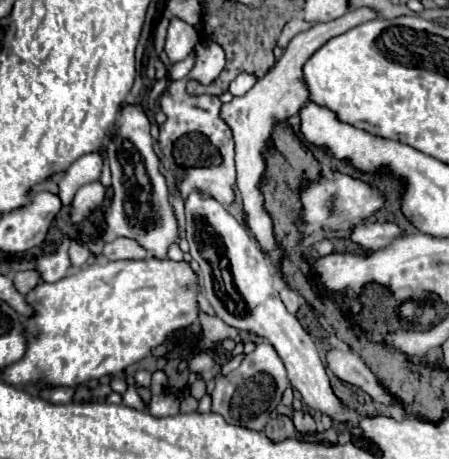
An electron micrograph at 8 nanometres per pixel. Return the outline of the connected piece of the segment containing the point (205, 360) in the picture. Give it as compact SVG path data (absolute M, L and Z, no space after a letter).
M208 352L196 354L196 356L190 360L188 368L190 368L190 372L196 372L198 378L204 380L204 382L210 382L212 378L216 378L216 376L220 374L220 364L218 364L218 362L212 358L212 354L208 354Z

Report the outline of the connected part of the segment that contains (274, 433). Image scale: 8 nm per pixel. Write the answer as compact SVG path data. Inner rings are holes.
M278 416L274 420L270 420L264 428L264 434L272 440L272 442L282 442L286 438L294 438L296 436L296 430L294 430L294 424L288 416Z

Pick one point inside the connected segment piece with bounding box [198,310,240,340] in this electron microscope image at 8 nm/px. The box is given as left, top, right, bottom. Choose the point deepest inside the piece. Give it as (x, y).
(213, 328)

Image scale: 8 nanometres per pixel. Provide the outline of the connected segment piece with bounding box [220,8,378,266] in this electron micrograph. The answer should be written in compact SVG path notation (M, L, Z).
M358 8L358 10L352 10L352 12L336 18L336 20L330 20L330 22L324 22L324 24L316 24L310 30L296 34L290 40L288 48L284 50L282 58L268 70L268 74L264 78L260 78L250 88L250 92L246 92L244 96L234 96L230 102L222 104L222 108L220 108L220 118L224 118L224 122L230 126L232 136L234 136L234 144L236 144L236 156L234 156L234 162L236 162L236 184L238 184L238 190L240 190L242 200L244 200L244 212L246 212L246 218L248 218L248 228L252 230L256 242L262 246L262 250L268 254L268 258L270 258L270 262L274 266L280 264L282 250L278 248L278 244L274 240L272 220L270 220L270 216L264 210L264 200L262 200L262 194L260 194L260 188L258 188L260 178L264 176L264 166L266 166L266 162L262 158L262 152L268 146L266 142L272 136L274 122L288 120L306 102L308 90L304 88L304 82L302 82L302 66L306 64L306 60L322 44L326 44L330 38L334 38L338 34L344 34L346 30L350 30L350 28L362 24L362 22L374 20L374 18L378 18L378 16L370 8Z

